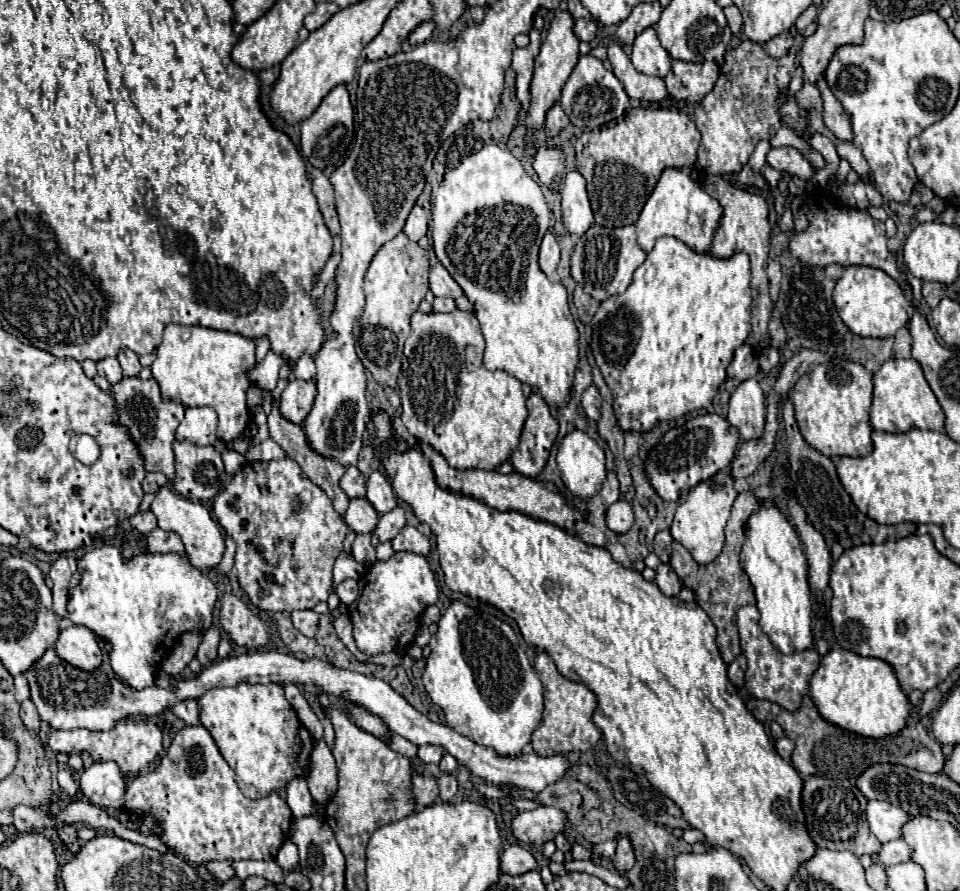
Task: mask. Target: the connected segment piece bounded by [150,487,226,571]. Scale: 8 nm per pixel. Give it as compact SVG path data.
M160 487L150 509L158 517L158 527L162 527L164 531L174 531L182 537L186 553L194 567L206 571L206 569L214 569L216 565L220 565L226 545L224 545L222 533L218 529L218 523L212 519L208 507L204 507L202 503L192 503L190 499L184 499L176 493L172 493L170 487Z

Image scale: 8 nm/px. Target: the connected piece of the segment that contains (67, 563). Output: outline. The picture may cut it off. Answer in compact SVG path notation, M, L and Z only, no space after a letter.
M60 555L58 561L52 563L52 569L48 573L54 593L54 613L60 617L66 617L66 599L72 576L77 572L77 561L72 557Z

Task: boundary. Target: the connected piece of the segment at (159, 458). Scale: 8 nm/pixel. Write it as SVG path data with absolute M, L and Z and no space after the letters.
M124 377L120 383L112 385L112 395L116 399L118 421L130 429L134 443L140 447L144 457L146 471L162 471L170 483L174 475L174 451L172 441L178 423L184 419L184 405L178 401L164 401L160 395L160 387L154 379L142 381L140 377Z

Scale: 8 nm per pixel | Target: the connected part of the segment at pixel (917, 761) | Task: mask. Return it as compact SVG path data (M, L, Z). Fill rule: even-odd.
M808 695L804 697L802 707L794 713L784 711L780 705L772 701L760 701L760 699L750 699L748 709L758 721L776 721L782 725L782 729L786 731L786 737L790 737L796 743L796 749L792 753L792 765L804 779L812 775L828 777L828 779L850 779L850 777L862 775L868 769L868 765L876 765L876 763L904 765L904 767L912 767L928 773L940 773L944 767L944 753L940 743L932 739L920 723L912 723L906 729L882 739L870 739L824 721L812 697Z

